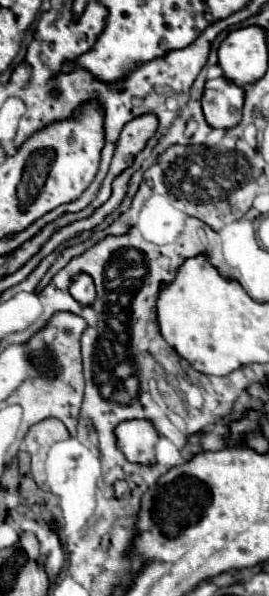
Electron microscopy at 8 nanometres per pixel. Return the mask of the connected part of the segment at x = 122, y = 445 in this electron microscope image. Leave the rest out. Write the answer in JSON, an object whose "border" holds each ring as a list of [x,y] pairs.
{"border":[[[148,419],[122,421],[116,427],[116,445],[130,463],[156,465],[154,445],[158,443],[158,439],[160,435]]]}

